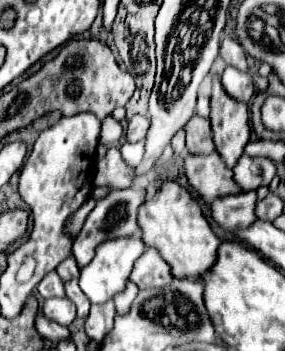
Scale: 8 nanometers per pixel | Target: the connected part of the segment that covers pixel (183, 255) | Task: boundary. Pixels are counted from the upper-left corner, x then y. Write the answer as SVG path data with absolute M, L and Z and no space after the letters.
M163 181L155 195L145 199L145 203L139 207L137 221L143 231L143 243L147 247L155 247L161 253L175 277L199 277L203 269L209 269L211 261L215 261L219 237L207 223L199 203L177 181Z

